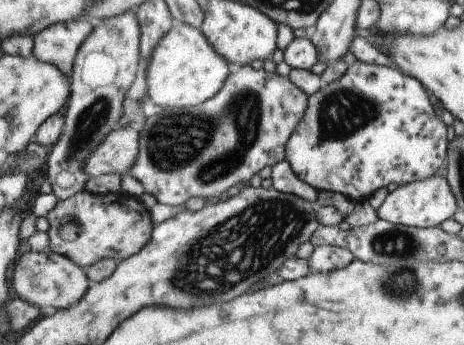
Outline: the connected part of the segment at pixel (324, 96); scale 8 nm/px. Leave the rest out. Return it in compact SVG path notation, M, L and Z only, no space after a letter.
M355 60L355 62L346 67L346 72L335 81L322 85L315 93L309 94L306 97L306 108L299 120L299 123L295 126L293 133L287 140L284 147L284 158L291 166L293 173L303 183L310 185L313 189L331 191L331 193L339 193L344 195L353 202L361 200L367 200L376 189L381 187L387 187L389 183L397 183L399 186L420 181L425 178L431 178L432 175L442 167L446 161L446 147L447 142L447 126L443 124L438 110L432 106L429 102L429 97L425 92L426 89L407 74L404 74L400 69L397 69L394 65L380 66L373 64L366 64Z

